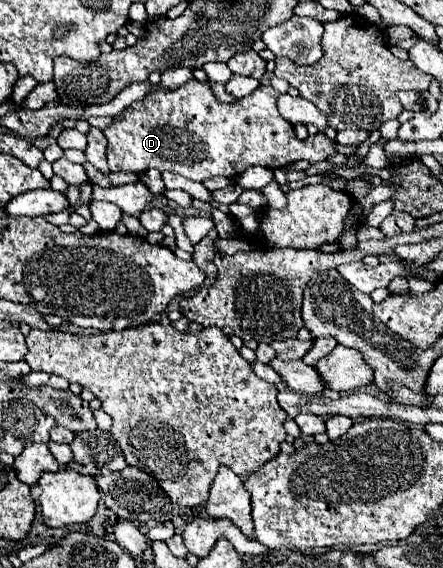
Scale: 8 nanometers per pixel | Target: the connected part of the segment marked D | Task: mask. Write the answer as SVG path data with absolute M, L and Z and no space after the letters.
M191 80L191 82L187 82L187 84L183 84L183 86L175 88L175 90L159 90L159 92L153 92L153 94L145 96L141 102L133 102L133 104L121 114L121 120L113 122L107 130L103 130L105 138L109 140L109 146L107 146L107 164L109 164L109 170L111 170L111 172L135 172L135 174L143 174L143 172L149 170L149 168L157 168L159 172L171 170L171 172L181 174L181 176L185 176L185 178L189 178L189 180L203 182L205 178L211 178L211 176L235 178L235 176L239 176L241 172L245 172L249 166L265 166L265 168L275 170L275 168L289 166L289 164L293 164L293 162L297 162L297 160L319 162L319 160L325 160L327 156L331 156L331 154L335 152L335 142L331 142L327 136L323 136L323 134L309 136L305 142L301 142L301 140L295 138L293 126L291 126L291 124L289 124L289 122L277 112L277 106L275 106L277 98L279 98L279 92L275 92L269 84L267 84L267 86L261 84L253 94L249 94L249 96L245 96L245 98L241 98L241 100L235 100L235 102L231 102L231 104L225 104L225 102L219 102L219 100L211 94L211 90L209 90L209 82L197 82L197 80Z

